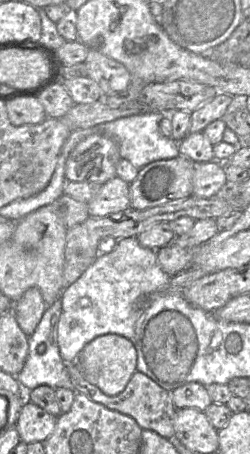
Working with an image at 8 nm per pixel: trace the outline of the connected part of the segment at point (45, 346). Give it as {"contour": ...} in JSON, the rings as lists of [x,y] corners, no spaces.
{"contour":[[[60,295],[60,298],[46,308],[46,311],[34,333],[28,337],[28,356],[23,369],[16,376],[17,381],[20,383],[24,391],[30,391],[40,385],[46,385],[53,389],[67,388],[76,393],[67,370],[68,363],[62,359],[57,342],[57,328],[61,313],[62,303]]]}

